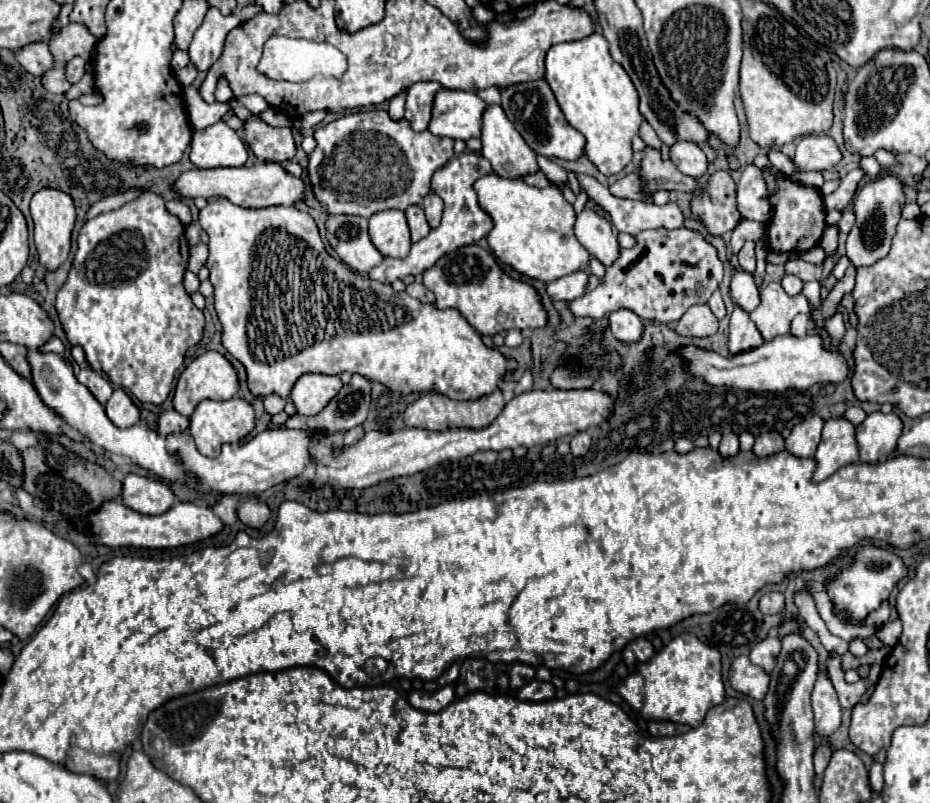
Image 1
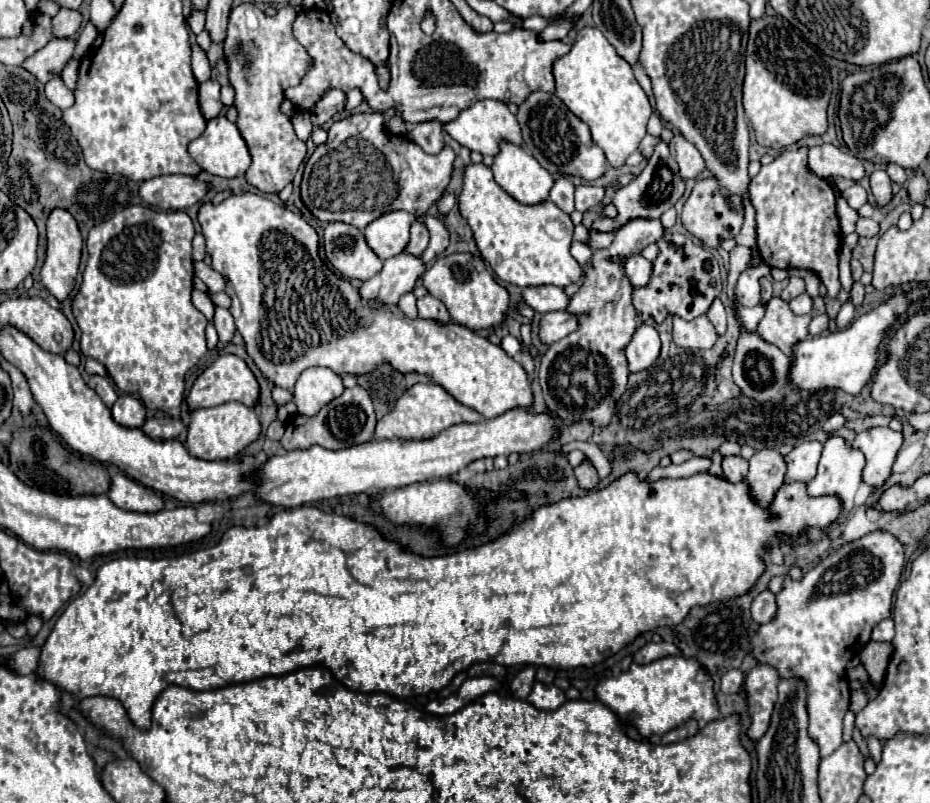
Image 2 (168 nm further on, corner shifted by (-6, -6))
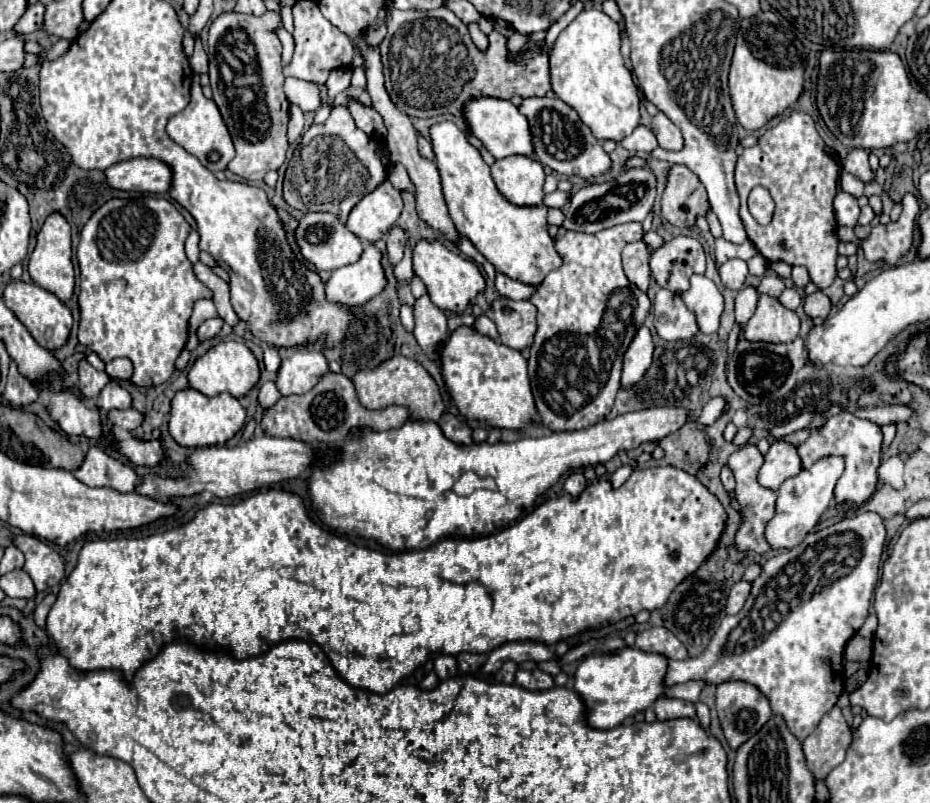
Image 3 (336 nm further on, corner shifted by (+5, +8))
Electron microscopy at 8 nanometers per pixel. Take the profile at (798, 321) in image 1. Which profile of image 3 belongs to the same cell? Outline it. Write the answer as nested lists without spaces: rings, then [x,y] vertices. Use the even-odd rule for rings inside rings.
[[[817,290],[817,292],[813,292],[805,298],[803,308],[805,308],[805,314],[811,316],[811,318],[817,318],[817,316],[827,318],[829,312],[831,312],[831,302],[821,290]]]

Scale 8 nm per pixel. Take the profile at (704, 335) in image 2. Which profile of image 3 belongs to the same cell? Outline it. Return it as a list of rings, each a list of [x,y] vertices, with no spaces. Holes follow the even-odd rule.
[[[659,290],[653,300],[655,330],[663,340],[693,338],[699,332],[695,314],[685,306],[679,294]]]

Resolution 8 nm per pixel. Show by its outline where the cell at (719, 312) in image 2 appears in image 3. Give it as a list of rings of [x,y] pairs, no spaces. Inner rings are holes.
[[[693,276],[691,288],[683,294],[683,300],[689,310],[697,316],[699,330],[711,334],[719,328],[719,316],[723,312],[723,296],[717,286],[705,276]]]

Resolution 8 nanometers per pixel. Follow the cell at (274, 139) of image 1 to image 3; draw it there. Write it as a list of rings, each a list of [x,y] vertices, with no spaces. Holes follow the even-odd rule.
[[[273,10],[263,16],[223,12],[209,28],[213,102],[221,110],[237,152],[227,168],[245,180],[263,180],[269,170],[279,170],[289,148],[289,102],[283,92],[285,76],[281,74],[281,40],[277,36],[281,28],[281,16]]]

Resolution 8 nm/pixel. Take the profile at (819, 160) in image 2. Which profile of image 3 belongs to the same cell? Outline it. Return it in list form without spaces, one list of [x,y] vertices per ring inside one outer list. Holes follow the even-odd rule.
[[[853,148],[847,152],[847,156],[843,158],[843,170],[861,178],[863,182],[875,178],[875,174],[867,162],[867,150],[863,150],[863,148]]]

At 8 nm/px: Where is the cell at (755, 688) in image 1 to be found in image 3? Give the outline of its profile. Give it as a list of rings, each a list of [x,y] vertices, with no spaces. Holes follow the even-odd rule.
[[[689,680],[689,682],[683,682],[683,684],[675,684],[667,690],[665,696],[673,696],[673,698],[681,698],[685,702],[695,702],[699,700],[699,694],[701,690],[707,686],[705,680]]]

